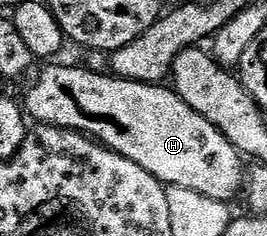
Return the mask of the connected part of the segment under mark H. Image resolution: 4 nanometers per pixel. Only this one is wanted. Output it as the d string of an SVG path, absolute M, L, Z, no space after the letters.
M56 64L45 65L48 67L37 76L28 95L22 98L23 109L33 123L77 130L88 138L94 138L103 146L134 160L138 168L146 168L146 172L163 182L165 187L194 188L194 192L202 192L202 196L210 196L210 200L226 203L231 203L232 197L245 187L246 162L240 151L226 140L217 126L206 120L206 116L198 116L198 112L194 112L194 108L190 108L190 104L186 104L175 90L164 84L131 82L108 72L95 74L80 66L52 65Z

